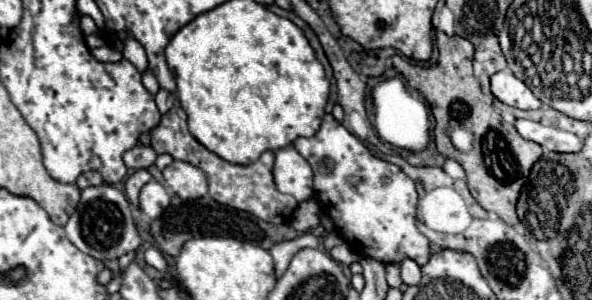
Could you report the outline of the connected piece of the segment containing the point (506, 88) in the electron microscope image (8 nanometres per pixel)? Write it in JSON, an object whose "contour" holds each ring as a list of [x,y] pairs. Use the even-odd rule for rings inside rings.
{"contour":[[[496,72],[492,78],[492,94],[514,108],[522,108],[522,110],[536,110],[542,106],[542,102],[530,92],[530,88],[518,80],[512,72]]]}

